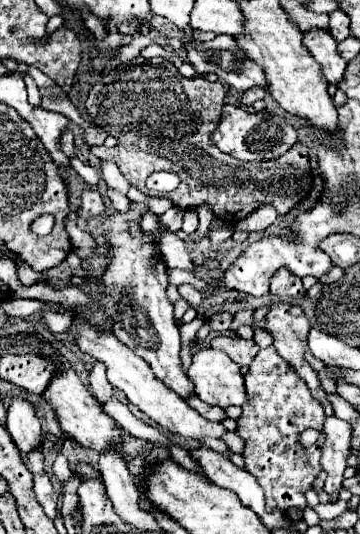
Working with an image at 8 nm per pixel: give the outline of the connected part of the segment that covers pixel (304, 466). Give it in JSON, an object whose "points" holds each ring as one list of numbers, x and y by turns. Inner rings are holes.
{"points":[[270,345,270,347,266,347,266,349,260,349,260,353,258,353,258,355,256,355,256,357,254,357,254,361,252,361,252,363,250,363,250,371,248,371,248,375,246,375,246,377,244,377,244,385,246,385,246,393,248,393,248,401,246,401,246,403,244,403,244,405,242,405,242,415,240,415,240,419,238,419,238,435,240,435,240,437,242,437,242,439,244,439,244,441,246,441,246,447,244,447,244,461,246,461,246,471,250,471,250,473,252,473,252,475,254,475,254,477,256,477,256,481,258,481,258,485,260,485,260,487,262,487,262,489,264,489,264,493,266,493,266,507,270,507,270,511,272,511,272,509,276,509,276,507,278,507,278,509,282,509,282,511,286,511,286,509,290,509,290,507,296,507,296,509,304,509,304,507,306,507,306,497,304,497,304,491,306,491,306,489,310,489,310,487,312,487,312,483,314,483,314,479,316,479,316,475,318,475,318,473,320,473,320,471,322,471,322,465,320,465,320,457,322,457,322,443,324,443,324,439,326,439,326,435,324,435,324,433,322,433,322,425,324,425,324,421,326,421,326,415,324,415,324,407,322,407,322,405,320,405,320,403,318,403,318,401,316,401,316,399,314,399,314,397,312,397,312,395,310,395,310,389,308,389,308,385,306,385,306,381,304,381,304,379,302,379,302,377,300,377,300,375,298,375,298,373,296,373,296,369,294,369,294,367,290,367,290,365,288,365,288,363,286,363,286,361,284,361,284,359,282,359,282,357,280,357,280,355,278,355,278,353,276,353,276,351,274,351,274,347,272,347,272,345],[308,427,312,427,312,429,318,429,318,431,320,431,320,433,322,433,322,435,320,435,320,439,318,439,318,443,316,443,316,445,312,445,312,447,308,447,308,449,304,449,304,447,300,447,300,445,296,445,296,437,298,437,298,435,300,435,300,433,302,433,302,431,304,431,304,429,308,429]]}

